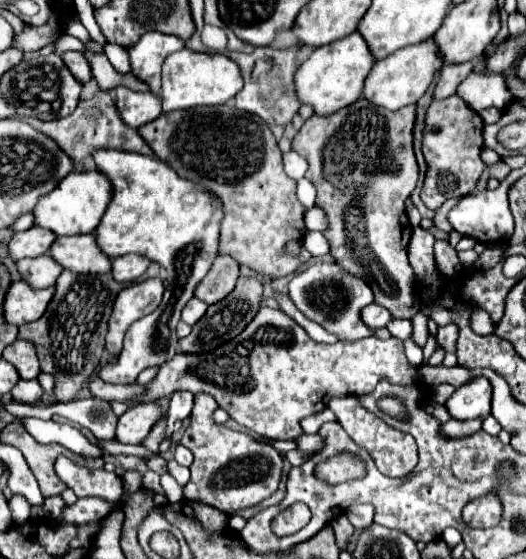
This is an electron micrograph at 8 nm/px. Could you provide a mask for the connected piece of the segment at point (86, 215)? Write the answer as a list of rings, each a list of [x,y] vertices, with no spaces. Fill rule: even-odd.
[[[96,170],[80,172],[80,174],[70,172],[66,178],[62,178],[62,182],[52,192],[44,194],[38,200],[38,204],[32,210],[34,226],[50,230],[58,236],[90,234],[98,226],[108,202],[110,202],[110,182],[108,178],[104,178],[104,174]]]

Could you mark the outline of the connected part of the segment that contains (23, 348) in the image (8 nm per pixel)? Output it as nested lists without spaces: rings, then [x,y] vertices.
[[[14,340],[12,344],[8,344],[4,348],[2,358],[16,366],[22,380],[32,380],[32,378],[36,378],[40,374],[40,366],[38,366],[38,358],[36,358],[32,342]]]

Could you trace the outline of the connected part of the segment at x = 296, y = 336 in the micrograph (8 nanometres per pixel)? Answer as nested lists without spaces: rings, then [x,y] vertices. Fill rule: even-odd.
[[[260,308],[256,318],[242,330],[242,334],[238,334],[234,340],[218,346],[218,350],[212,350],[212,352],[202,352],[202,354],[182,354],[178,352],[170,362],[164,362],[162,368],[158,370],[158,376],[148,384],[148,394],[144,398],[144,402],[152,402],[156,398],[162,398],[162,396],[170,396],[172,392],[176,390],[188,390],[192,394],[198,394],[198,392],[206,392],[210,396],[214,396],[214,400],[218,402],[220,408],[224,408],[228,412],[228,416],[232,420],[236,420],[240,426],[248,428],[250,432],[254,434],[260,434],[260,436],[268,436],[268,438],[274,438],[274,440],[294,440],[302,434],[302,428],[300,428],[300,420],[306,418],[306,416],[312,416],[316,412],[322,412],[328,402],[336,396],[346,396],[346,394],[370,394],[374,390],[374,386],[380,382],[380,380],[388,380],[390,384],[400,384],[400,386],[410,386],[412,382],[416,382],[416,370],[410,368],[410,364],[406,362],[406,356],[404,356],[404,342],[398,340],[398,338],[390,338],[390,340],[378,340],[378,338],[360,338],[360,340],[354,340],[354,342],[336,342],[336,344],[318,344],[314,342],[306,330],[302,326],[298,326],[290,316],[286,316],[282,310],[278,308]]]

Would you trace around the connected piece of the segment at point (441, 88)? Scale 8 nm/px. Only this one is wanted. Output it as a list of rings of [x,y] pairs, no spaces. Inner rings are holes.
[[[464,62],[464,64],[444,64],[440,70],[440,78],[434,88],[434,100],[444,100],[452,94],[456,94],[458,84],[472,72],[474,64]]]

